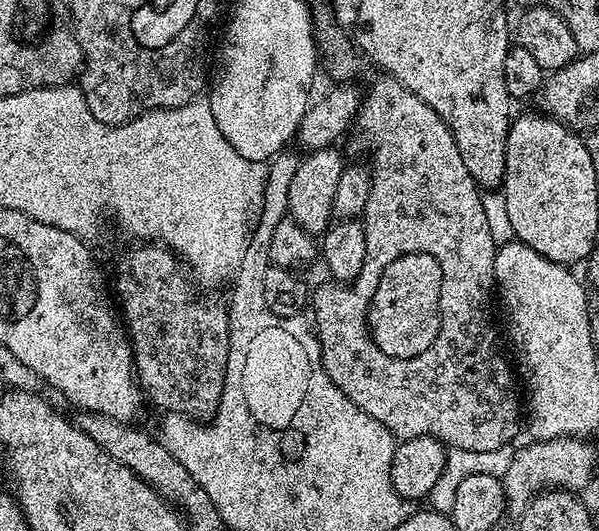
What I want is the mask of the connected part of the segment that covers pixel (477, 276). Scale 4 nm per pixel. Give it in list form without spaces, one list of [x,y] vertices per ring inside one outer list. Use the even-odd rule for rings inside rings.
[[[378,75],[378,78],[371,83],[370,90],[364,93],[356,118],[357,129],[363,147],[374,152],[371,193],[368,195],[367,205],[362,209],[360,216],[364,227],[364,235],[366,236],[364,267],[360,267],[360,275],[356,275],[356,279],[349,282],[349,284],[329,283],[330,285],[320,286],[315,293],[313,290],[312,309],[314,305],[314,321],[312,320],[312,328],[318,339],[324,371],[328,375],[328,379],[332,379],[332,383],[336,383],[336,387],[340,387],[340,391],[344,391],[344,395],[348,395],[348,399],[352,399],[352,403],[356,403],[356,407],[360,407],[360,411],[372,415],[372,419],[376,419],[376,423],[384,423],[386,430],[395,439],[407,441],[417,437],[435,437],[437,441],[441,441],[443,445],[450,449],[463,449],[464,451],[492,451],[501,445],[509,445],[515,440],[513,437],[518,433],[518,393],[514,390],[516,377],[512,372],[511,362],[510,365],[506,362],[506,357],[502,354],[501,347],[498,346],[498,333],[494,330],[496,288],[493,263],[496,246],[491,232],[488,231],[487,216],[484,215],[478,184],[472,179],[472,175],[468,175],[468,167],[464,167],[464,159],[460,159],[456,139],[452,135],[450,128],[444,123],[442,116],[428,103],[424,103],[424,99],[420,99],[415,93],[405,89],[392,76]],[[409,253],[423,253],[424,255],[432,255],[432,259],[436,259],[440,274],[438,283],[440,303],[438,307],[442,322],[440,323],[440,331],[436,335],[436,343],[432,343],[432,347],[428,347],[428,351],[424,351],[424,355],[416,355],[412,359],[396,359],[392,355],[384,355],[384,351],[380,351],[380,347],[376,347],[376,343],[371,339],[368,314],[370,301],[376,295],[376,287],[380,283],[380,275],[384,271],[384,267],[388,267],[388,263],[392,263],[398,257],[403,257]]]

